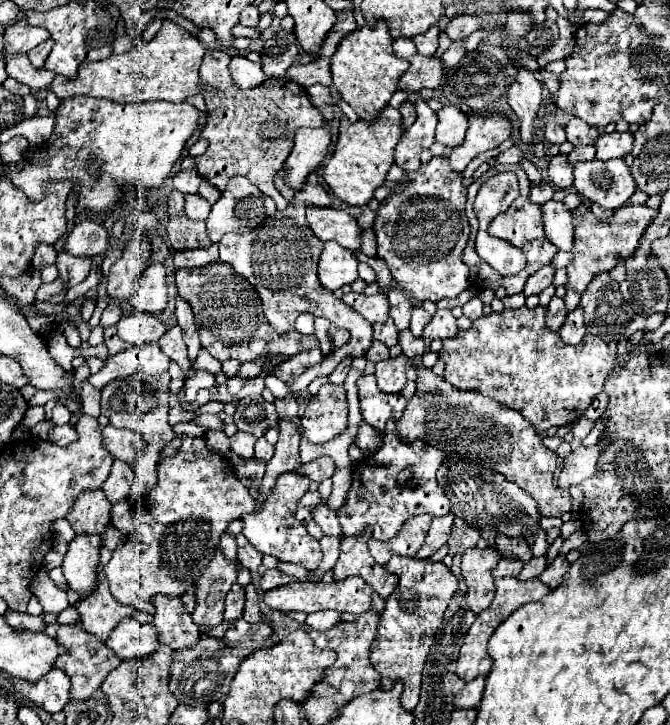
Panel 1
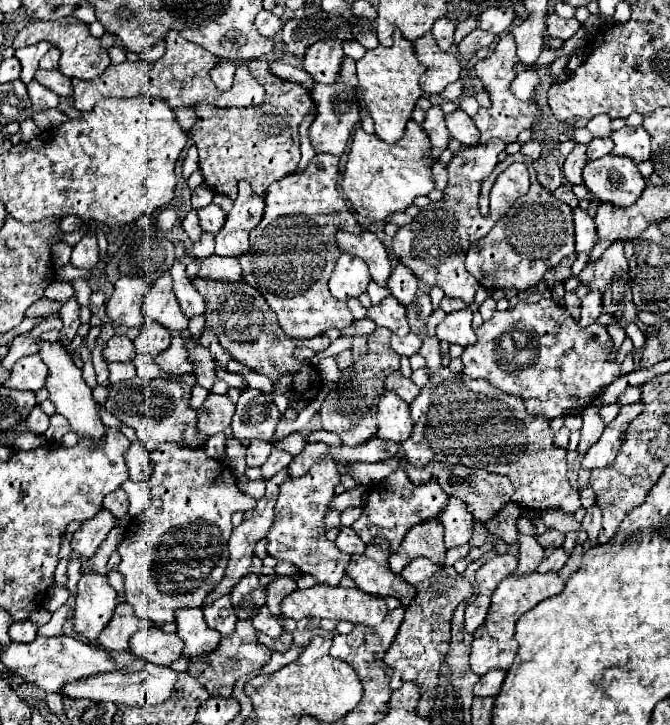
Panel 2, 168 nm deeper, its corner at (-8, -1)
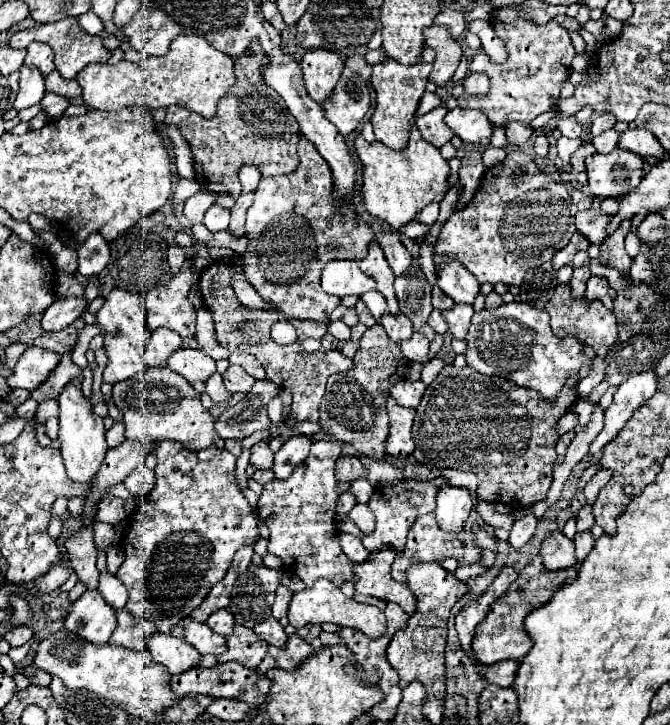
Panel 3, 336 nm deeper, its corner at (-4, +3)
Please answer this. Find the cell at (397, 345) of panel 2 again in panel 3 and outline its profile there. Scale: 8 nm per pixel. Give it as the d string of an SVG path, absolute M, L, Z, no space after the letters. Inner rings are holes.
M414 333L408 341L400 343L400 351L408 361L426 363L428 361L428 345L430 345L430 341L422 333Z

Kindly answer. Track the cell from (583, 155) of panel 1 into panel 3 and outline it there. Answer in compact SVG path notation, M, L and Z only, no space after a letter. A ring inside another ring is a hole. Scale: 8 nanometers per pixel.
M614 129L604 131L602 135L598 135L598 137L592 139L592 145L596 147L598 153L610 153L610 151L616 149L616 145L618 145L618 135L620 135L620 133L614 131Z

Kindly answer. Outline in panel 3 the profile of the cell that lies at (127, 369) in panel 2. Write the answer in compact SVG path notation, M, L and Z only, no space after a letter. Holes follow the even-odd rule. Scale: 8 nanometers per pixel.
M112 289L106 297L104 307L96 313L98 325L106 331L104 333L104 349L108 355L108 365L104 369L104 381L116 383L124 379L132 379L146 371L142 351L148 343L150 331L146 329L146 315L144 315L144 297L136 293L128 293L126 289Z

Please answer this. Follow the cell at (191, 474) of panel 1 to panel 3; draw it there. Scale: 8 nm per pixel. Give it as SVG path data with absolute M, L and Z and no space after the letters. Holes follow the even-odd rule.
M163 440L158 441L154 455L156 483L152 493L142 499L140 515L132 517L130 527L122 537L122 551L126 559L116 577L128 589L126 607L134 613L134 617L144 617L156 623L160 633L170 633L172 625L178 625L184 617L188 617L192 609L196 609L208 595L208 589L226 575L236 549L246 543L256 543L260 533L258 515L250 509L246 497L236 487L236 457L232 457L232 453L220 451L214 459L200 461L194 451L184 449L181 443Z

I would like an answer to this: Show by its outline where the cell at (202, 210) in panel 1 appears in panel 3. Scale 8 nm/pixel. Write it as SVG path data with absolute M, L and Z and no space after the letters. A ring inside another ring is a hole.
M212 205L206 215L204 215L204 225L208 227L208 231L224 231L228 229L228 221L230 221L230 211L228 209L222 209L220 205Z

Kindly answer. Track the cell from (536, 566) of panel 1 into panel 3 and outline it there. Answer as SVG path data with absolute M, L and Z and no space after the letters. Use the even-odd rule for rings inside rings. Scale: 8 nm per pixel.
M562 531L550 533L540 547L540 557L546 569L566 569L576 565L574 541L564 537Z

